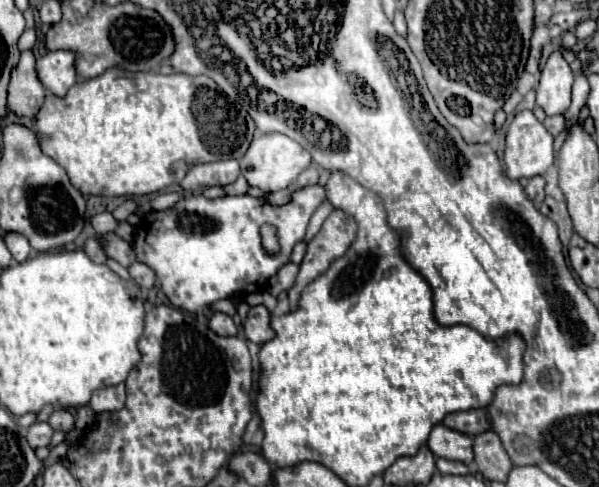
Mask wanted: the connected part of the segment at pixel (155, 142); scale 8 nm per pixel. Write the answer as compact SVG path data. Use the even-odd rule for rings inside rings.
M106 70L102 76L76 82L64 98L48 94L36 114L34 130L40 148L68 172L70 182L82 194L144 196L180 182L194 164L214 162L224 156L242 158L252 142L256 126L242 104L228 102L208 76L136 72L128 78L114 76L112 70Z

